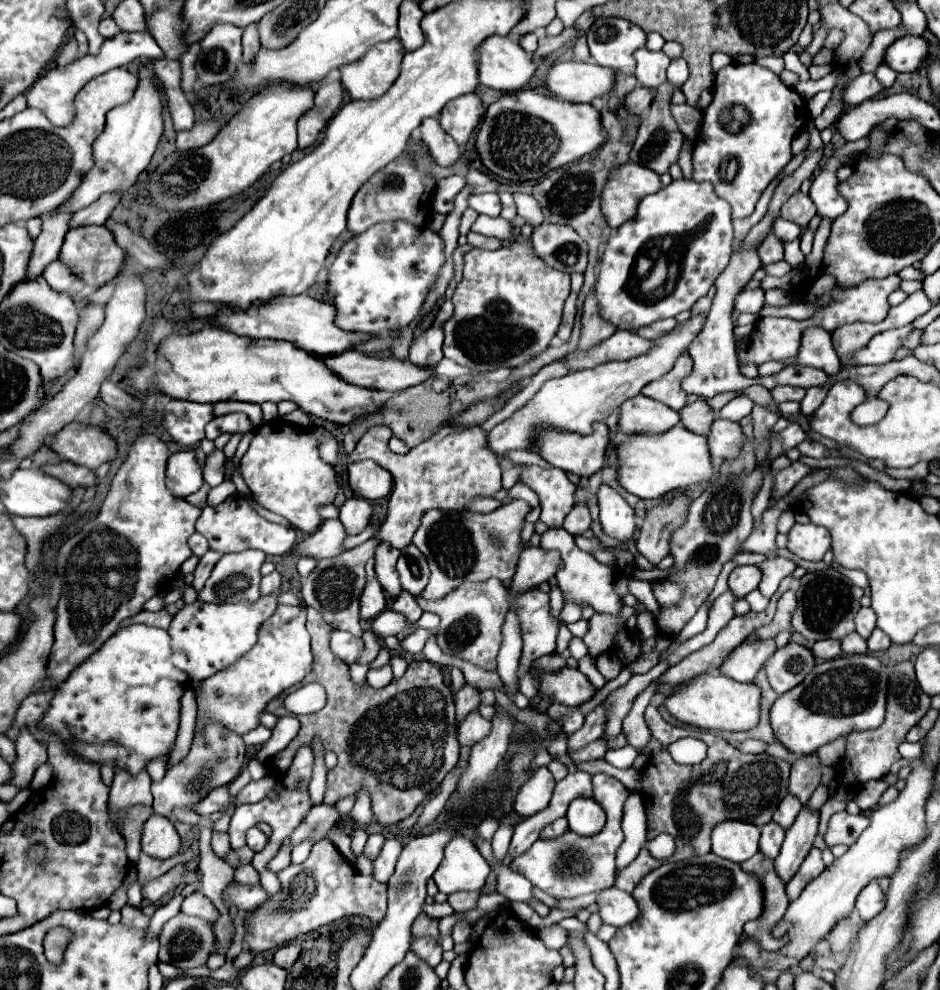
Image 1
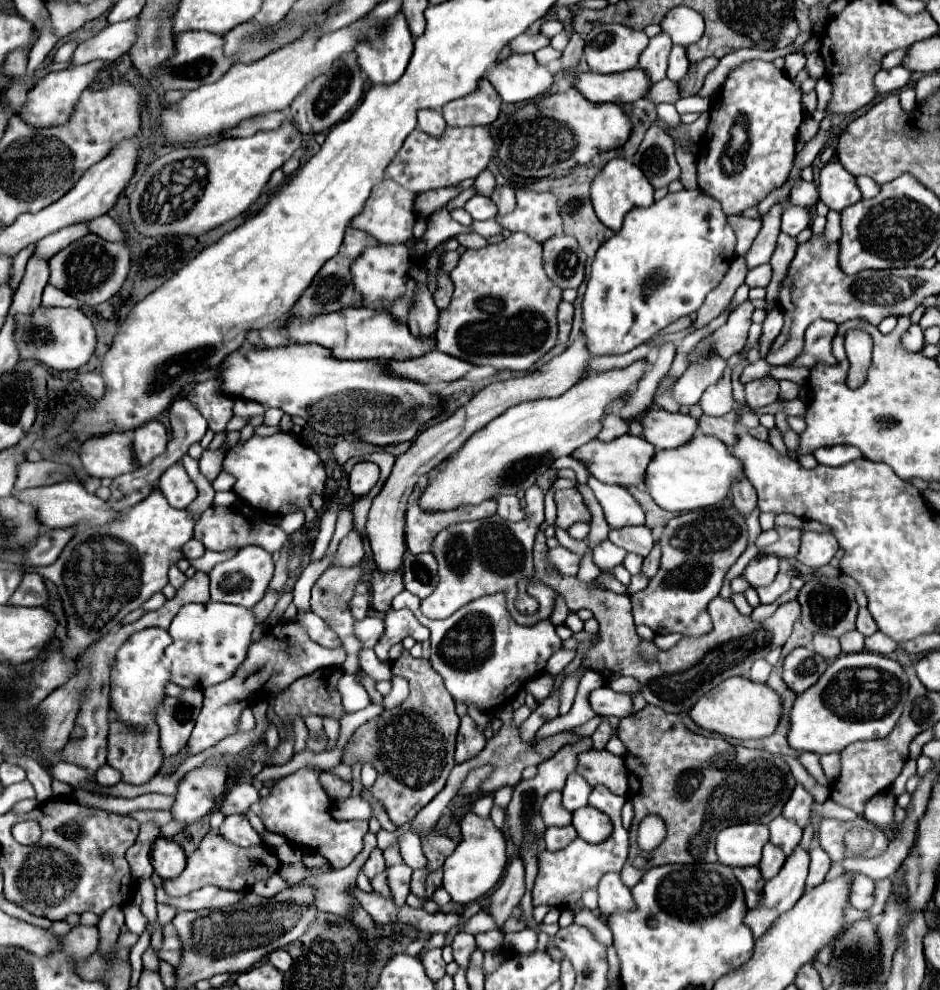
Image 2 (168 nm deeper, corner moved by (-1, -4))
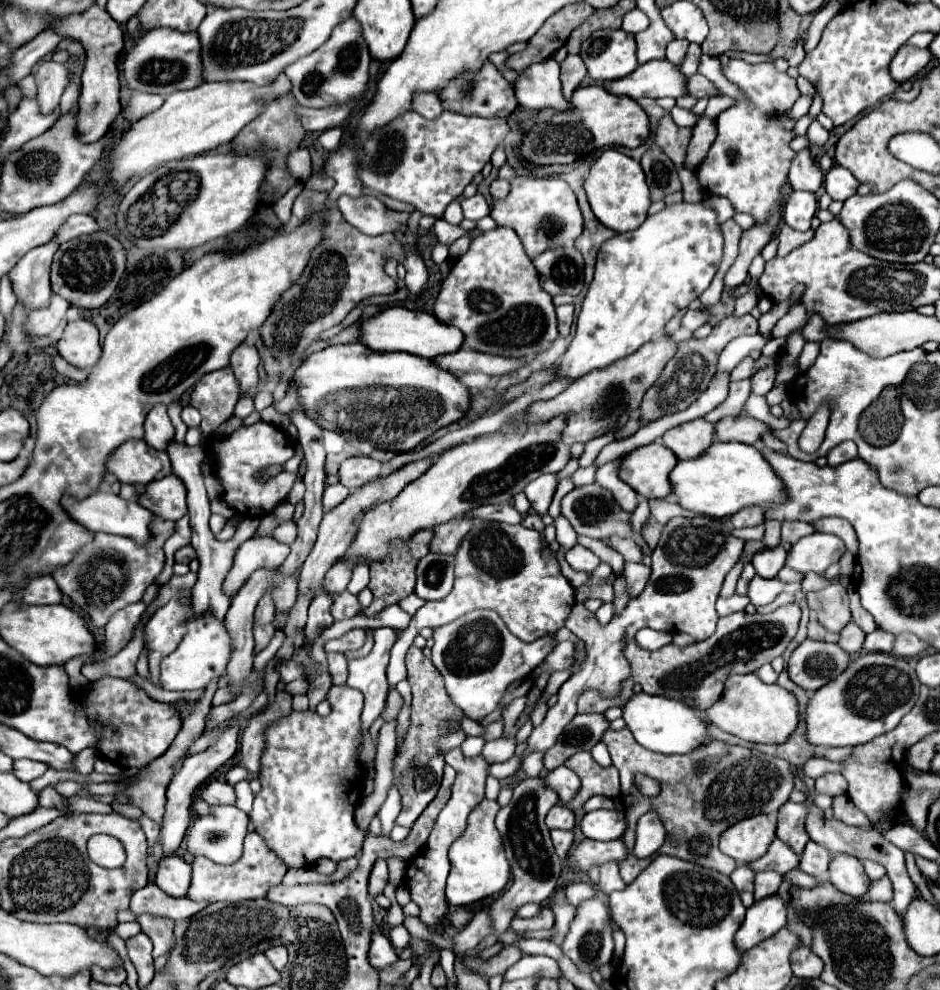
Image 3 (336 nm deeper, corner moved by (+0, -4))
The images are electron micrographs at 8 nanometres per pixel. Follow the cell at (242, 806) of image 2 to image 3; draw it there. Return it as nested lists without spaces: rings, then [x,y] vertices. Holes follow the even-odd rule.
[[[210,780],[202,788],[200,798],[206,800],[210,806],[216,806],[216,804],[234,804],[236,802],[234,788],[228,782],[224,782],[224,780]]]

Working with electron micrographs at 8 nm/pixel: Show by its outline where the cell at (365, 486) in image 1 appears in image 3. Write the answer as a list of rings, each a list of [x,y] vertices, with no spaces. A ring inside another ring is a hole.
[[[354,456],[354,458],[346,458],[340,466],[340,482],[348,488],[348,490],[356,490],[362,484],[378,478],[382,474],[382,464],[374,458],[368,456]]]

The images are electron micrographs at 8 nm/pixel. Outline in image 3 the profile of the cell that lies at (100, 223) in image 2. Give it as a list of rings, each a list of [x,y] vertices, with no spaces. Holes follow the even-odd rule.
[[[74,214],[66,220],[66,224],[62,224],[60,232],[56,232],[56,236],[52,238],[52,242],[58,242],[58,244],[64,244],[76,236],[82,236],[82,234],[92,234],[98,230],[98,224],[92,216],[86,216],[86,214]]]

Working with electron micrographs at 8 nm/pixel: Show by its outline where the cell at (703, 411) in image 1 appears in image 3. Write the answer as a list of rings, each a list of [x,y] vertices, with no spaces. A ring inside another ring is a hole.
[[[744,414],[740,416],[730,416],[730,418],[722,418],[716,424],[716,438],[720,442],[742,442],[742,444],[756,444],[764,432],[768,432],[770,426],[748,418]]]

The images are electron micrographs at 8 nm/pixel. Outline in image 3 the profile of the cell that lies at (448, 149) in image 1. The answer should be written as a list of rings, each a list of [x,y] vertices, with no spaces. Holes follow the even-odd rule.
[[[422,92],[422,96],[414,96],[414,112],[418,112],[420,116],[432,120],[436,116],[442,114],[442,106],[440,106],[440,98],[436,92]]]

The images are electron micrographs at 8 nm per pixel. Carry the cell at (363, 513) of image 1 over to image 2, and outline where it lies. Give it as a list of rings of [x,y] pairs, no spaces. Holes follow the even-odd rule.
[[[351,530],[339,544],[337,552],[335,552],[335,560],[333,564],[337,566],[351,566],[351,564],[359,564],[363,560],[363,538],[359,536],[357,530]]]

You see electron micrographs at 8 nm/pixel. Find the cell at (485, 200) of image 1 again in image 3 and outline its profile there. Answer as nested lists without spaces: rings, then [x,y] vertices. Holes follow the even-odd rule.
[[[474,194],[472,198],[462,200],[462,212],[464,212],[464,218],[476,222],[476,220],[488,216],[490,204],[486,202],[486,198],[482,194]]]

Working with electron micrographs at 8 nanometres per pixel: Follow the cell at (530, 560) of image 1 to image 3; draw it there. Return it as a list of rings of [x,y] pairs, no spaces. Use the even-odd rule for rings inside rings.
[[[576,544],[574,548],[570,548],[568,552],[566,552],[566,562],[574,568],[574,570],[578,570],[578,572],[594,572],[594,568],[600,564],[600,558],[594,554],[594,552],[590,552],[588,548],[584,548],[584,546],[580,546],[580,544]]]

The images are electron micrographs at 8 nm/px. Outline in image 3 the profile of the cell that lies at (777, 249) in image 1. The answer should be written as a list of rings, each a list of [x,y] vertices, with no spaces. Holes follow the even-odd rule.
[[[782,224],[780,226],[780,232],[778,232],[778,256],[786,256],[790,254],[794,248],[798,248],[800,244],[812,240],[814,236],[814,230],[808,230],[808,232],[798,232],[798,230],[792,230],[790,226]]]

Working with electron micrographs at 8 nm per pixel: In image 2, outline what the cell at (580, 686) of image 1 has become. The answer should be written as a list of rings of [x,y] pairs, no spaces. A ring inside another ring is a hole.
[[[601,686],[589,694],[589,704],[599,716],[617,716],[625,718],[633,714],[629,694],[619,694],[609,686]]]

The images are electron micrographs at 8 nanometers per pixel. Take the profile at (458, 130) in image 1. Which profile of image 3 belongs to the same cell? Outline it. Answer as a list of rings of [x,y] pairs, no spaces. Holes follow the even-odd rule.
[[[486,60],[484,68],[478,72],[462,72],[456,76],[442,92],[438,92],[442,100],[442,108],[450,112],[458,112],[464,116],[482,116],[482,118],[504,118],[510,116],[518,108],[518,100],[514,100],[512,84],[500,74],[500,70]]]

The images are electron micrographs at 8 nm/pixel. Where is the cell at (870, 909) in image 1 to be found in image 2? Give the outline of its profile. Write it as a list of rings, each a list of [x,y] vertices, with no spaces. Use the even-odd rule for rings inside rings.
[[[863,874],[853,876],[851,884],[851,906],[857,910],[869,910],[875,900],[875,882]]]

